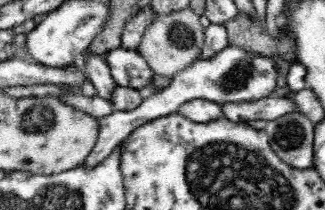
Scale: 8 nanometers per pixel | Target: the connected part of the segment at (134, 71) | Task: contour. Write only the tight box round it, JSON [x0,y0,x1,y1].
[106,47,155,93]

